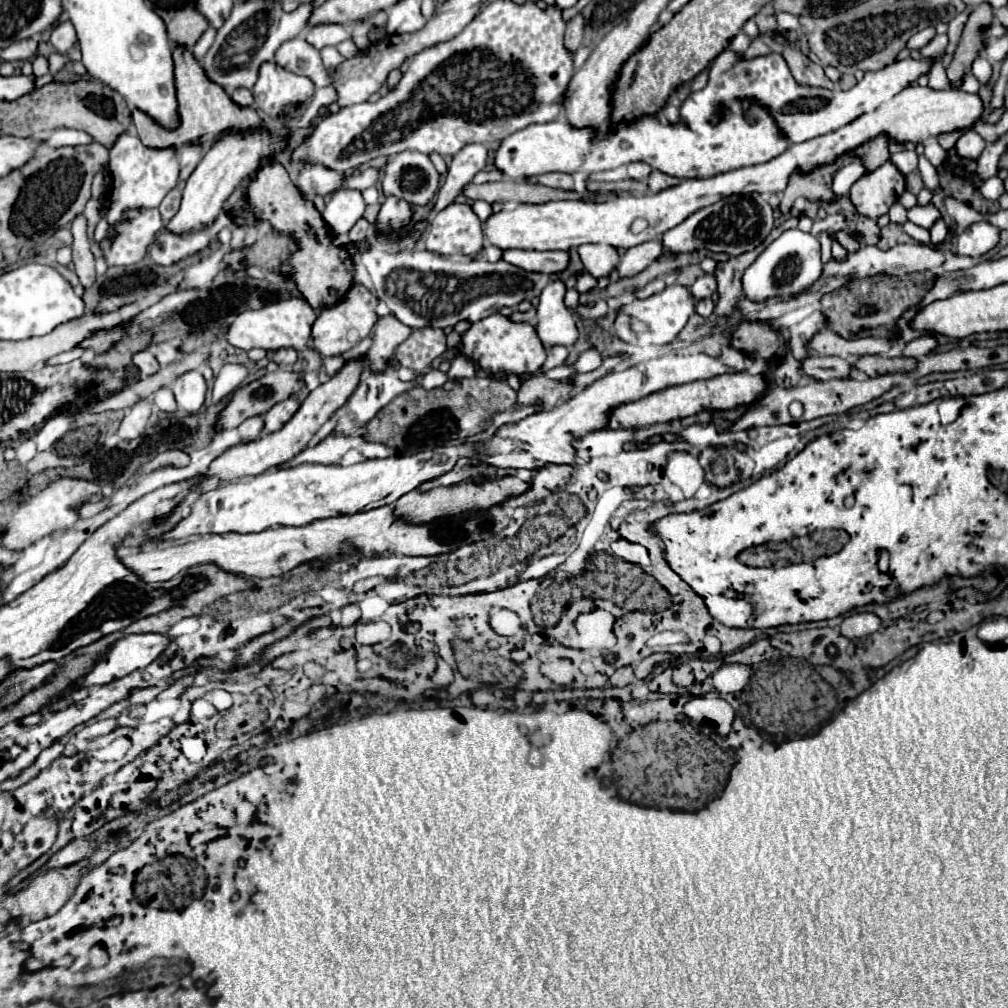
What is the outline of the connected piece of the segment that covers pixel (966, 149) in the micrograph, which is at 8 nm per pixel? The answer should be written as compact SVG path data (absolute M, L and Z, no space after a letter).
M976 131L964 133L964 135L958 139L958 143L956 143L958 155L960 155L960 157L968 157L968 159L971 160L977 160L978 157L980 157L980 153L984 151L984 147L986 147L986 143L984 143L984 139L982 139Z

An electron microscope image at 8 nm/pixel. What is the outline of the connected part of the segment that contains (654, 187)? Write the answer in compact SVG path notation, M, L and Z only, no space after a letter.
M652 171L650 177L648 177L648 189L652 193L658 193L658 191L662 191L666 187L672 187L672 185L678 185L678 183L680 183L678 177L670 177L670 175L660 173L660 171Z

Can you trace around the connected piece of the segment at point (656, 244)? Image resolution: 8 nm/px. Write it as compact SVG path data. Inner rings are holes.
M646 241L636 247L630 247L622 257L620 257L620 267L618 273L620 277L632 277L640 271L644 271L656 257L662 255L662 241Z

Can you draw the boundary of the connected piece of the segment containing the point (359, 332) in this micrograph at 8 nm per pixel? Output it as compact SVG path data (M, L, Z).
M360 283L352 285L352 293L348 293L348 297L344 297L344 301L340 301L340 305L320 311L320 315L312 327L314 349L324 357L334 357L334 355L342 355L342 353L350 351L354 345L358 345L370 333L372 325L376 323L378 317L374 313L374 305L376 305L376 299L372 297L372 293L366 287L362 287Z

